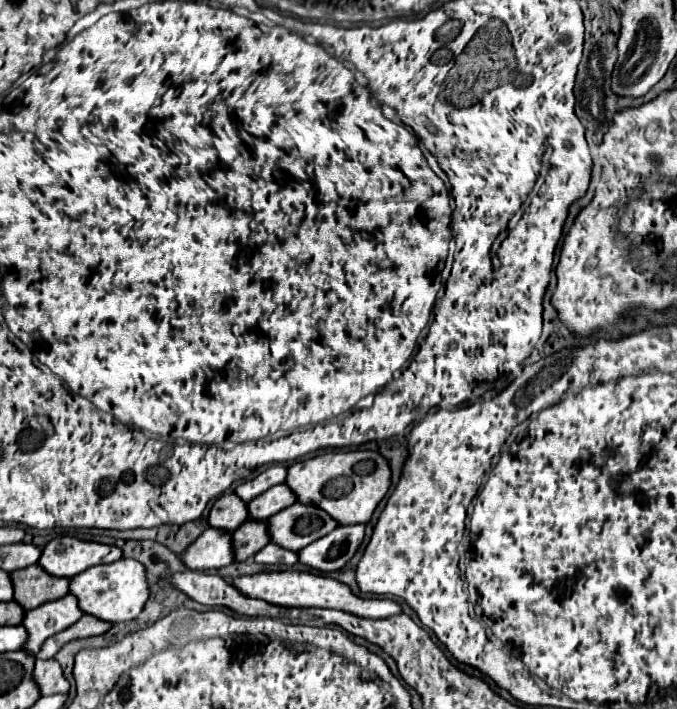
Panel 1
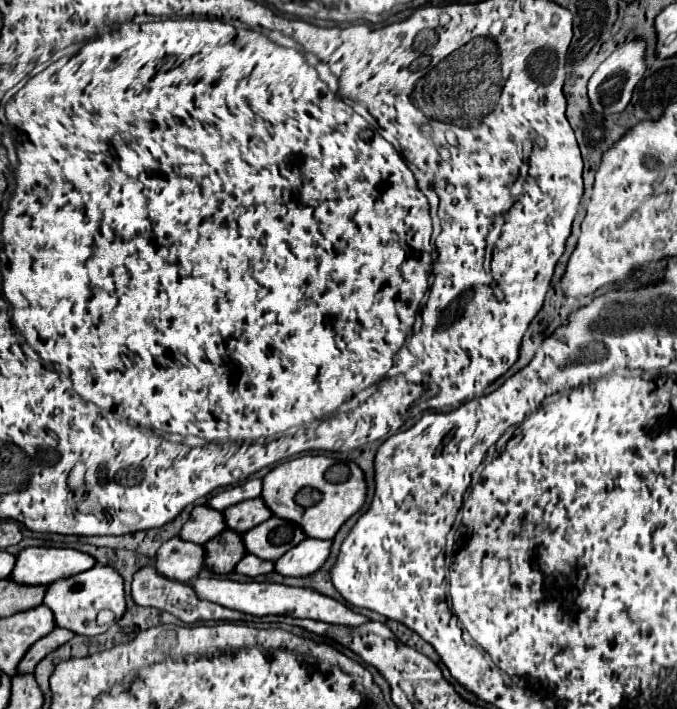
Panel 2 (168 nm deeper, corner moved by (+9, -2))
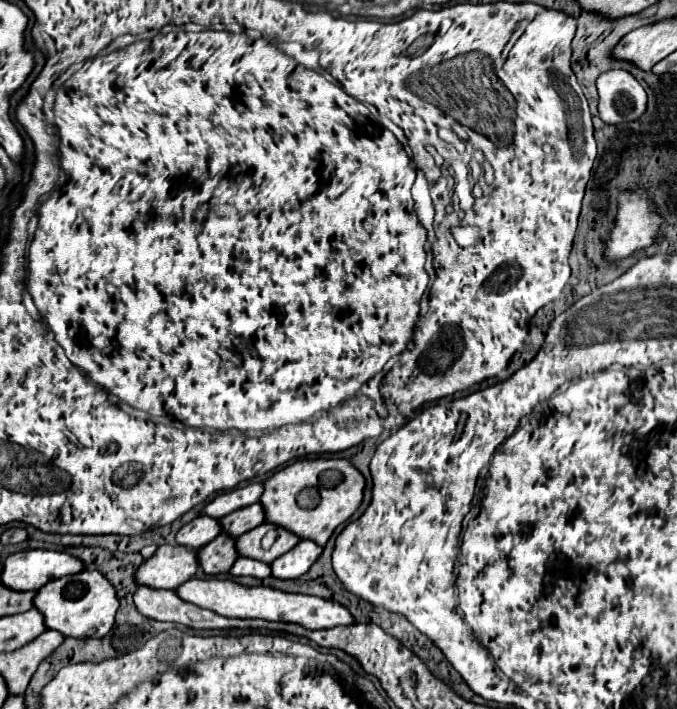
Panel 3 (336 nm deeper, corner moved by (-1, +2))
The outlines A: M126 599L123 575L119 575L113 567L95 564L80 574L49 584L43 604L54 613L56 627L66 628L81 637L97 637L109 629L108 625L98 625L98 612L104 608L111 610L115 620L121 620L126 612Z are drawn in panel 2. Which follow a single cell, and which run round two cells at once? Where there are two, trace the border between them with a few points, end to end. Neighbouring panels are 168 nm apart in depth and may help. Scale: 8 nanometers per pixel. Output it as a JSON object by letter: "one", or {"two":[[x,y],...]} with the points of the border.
{"A":"one"}

